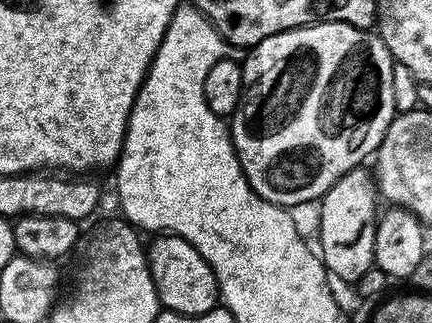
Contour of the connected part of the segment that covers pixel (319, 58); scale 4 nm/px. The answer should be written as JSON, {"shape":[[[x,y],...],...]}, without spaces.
{"shape":[[[313,23],[307,27],[295,27],[289,31],[280,31],[277,35],[266,37],[258,46],[251,48],[242,63],[244,88],[240,94],[236,111],[230,117],[230,130],[236,156],[242,165],[242,173],[246,181],[250,181],[254,193],[266,201],[277,203],[280,207],[296,209],[299,203],[308,203],[311,199],[319,200],[346,172],[361,166],[367,155],[369,158],[378,150],[381,141],[386,137],[386,129],[398,114],[394,105],[393,62],[392,54],[388,52],[386,45],[380,40],[375,30],[352,27],[348,23]]]}

